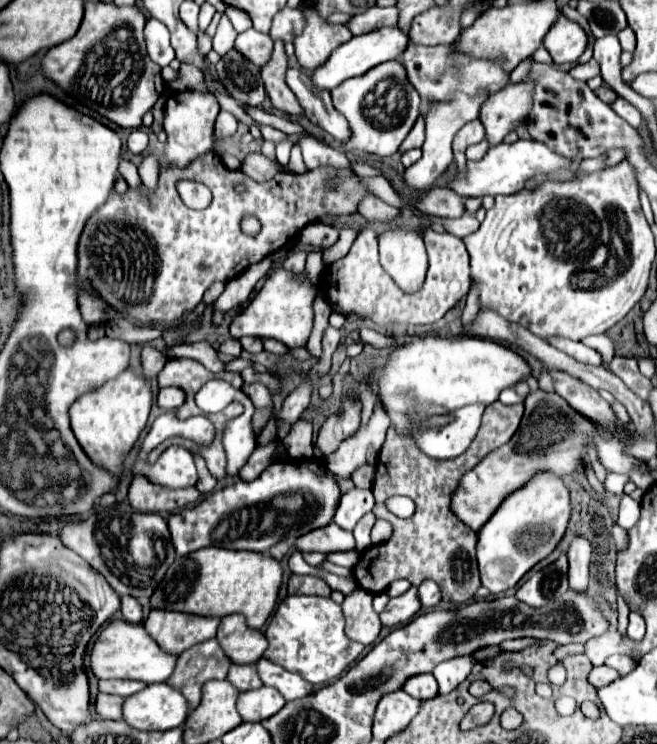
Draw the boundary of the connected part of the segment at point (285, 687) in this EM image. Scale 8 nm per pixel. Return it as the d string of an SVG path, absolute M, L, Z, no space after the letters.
M264 657L256 663L256 667L258 667L258 677L262 679L262 683L278 689L286 701L302 699L314 691L314 685L300 679L300 675L286 671L284 667L274 665Z

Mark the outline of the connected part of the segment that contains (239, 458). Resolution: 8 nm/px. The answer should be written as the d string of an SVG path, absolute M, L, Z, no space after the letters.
M242 393L242 405L244 405L244 413L240 417L232 419L224 429L224 447L226 447L226 455L228 455L228 475L234 475L234 467L242 467L256 448L251 419L253 414L250 414L252 403L250 403L246 393Z

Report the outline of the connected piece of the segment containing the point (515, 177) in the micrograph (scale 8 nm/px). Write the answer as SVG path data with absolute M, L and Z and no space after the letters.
M518 139L516 143L498 143L498 145L490 147L488 153L480 161L466 161L464 175L454 171L448 177L446 187L464 197L512 195L512 193L524 189L526 179L530 179L538 173L548 173L552 169L568 169L568 167L570 167L570 159L550 151L546 145L542 145L534 139Z

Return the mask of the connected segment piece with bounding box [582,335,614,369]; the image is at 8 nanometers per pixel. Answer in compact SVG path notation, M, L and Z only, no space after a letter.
M594 335L594 337L586 337L582 339L584 345L596 349L604 361L604 368L608 369L612 357L614 357L614 347L612 347L612 341L606 337L606 335Z

